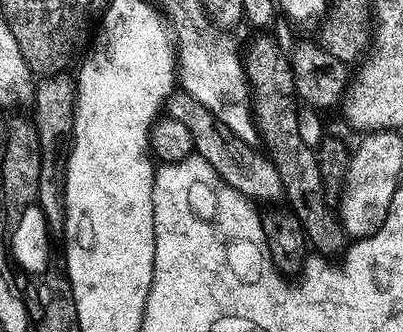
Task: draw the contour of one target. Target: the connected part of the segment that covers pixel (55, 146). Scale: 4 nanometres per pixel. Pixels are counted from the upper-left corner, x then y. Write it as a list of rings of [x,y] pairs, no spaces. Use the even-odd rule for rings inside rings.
[[[67,74],[44,77],[35,85],[33,119],[37,130],[37,142],[41,150],[41,174],[37,194],[41,210],[44,212],[44,223],[52,237],[62,237],[67,211],[65,210],[65,194],[63,193],[63,176],[61,161],[69,144],[69,137],[75,121],[75,80]]]

